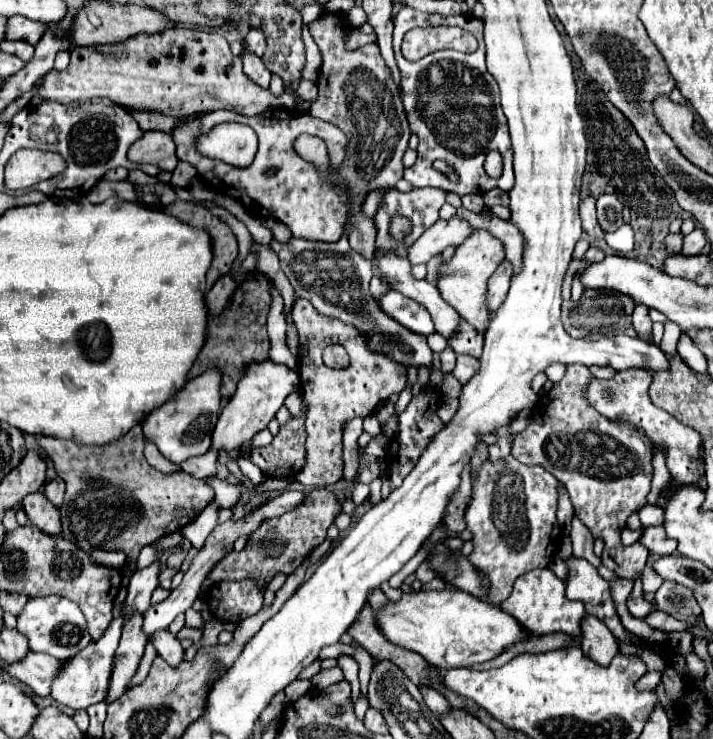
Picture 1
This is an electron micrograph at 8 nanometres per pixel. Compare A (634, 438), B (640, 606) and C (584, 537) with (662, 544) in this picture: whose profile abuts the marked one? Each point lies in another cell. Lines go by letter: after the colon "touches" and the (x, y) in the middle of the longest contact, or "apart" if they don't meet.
A: touches (645, 546)
B: apart
C: apart

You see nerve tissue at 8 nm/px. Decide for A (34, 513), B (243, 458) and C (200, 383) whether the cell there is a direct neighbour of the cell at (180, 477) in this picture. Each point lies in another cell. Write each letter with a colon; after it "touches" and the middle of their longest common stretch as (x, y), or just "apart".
A: touches (60, 520)
B: apart
C: touches (142, 431)

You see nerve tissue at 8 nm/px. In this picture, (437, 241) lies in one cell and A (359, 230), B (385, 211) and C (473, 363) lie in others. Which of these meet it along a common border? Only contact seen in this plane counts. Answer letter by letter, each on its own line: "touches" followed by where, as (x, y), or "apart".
A: apart
B: touches (417, 238)
C: apart

